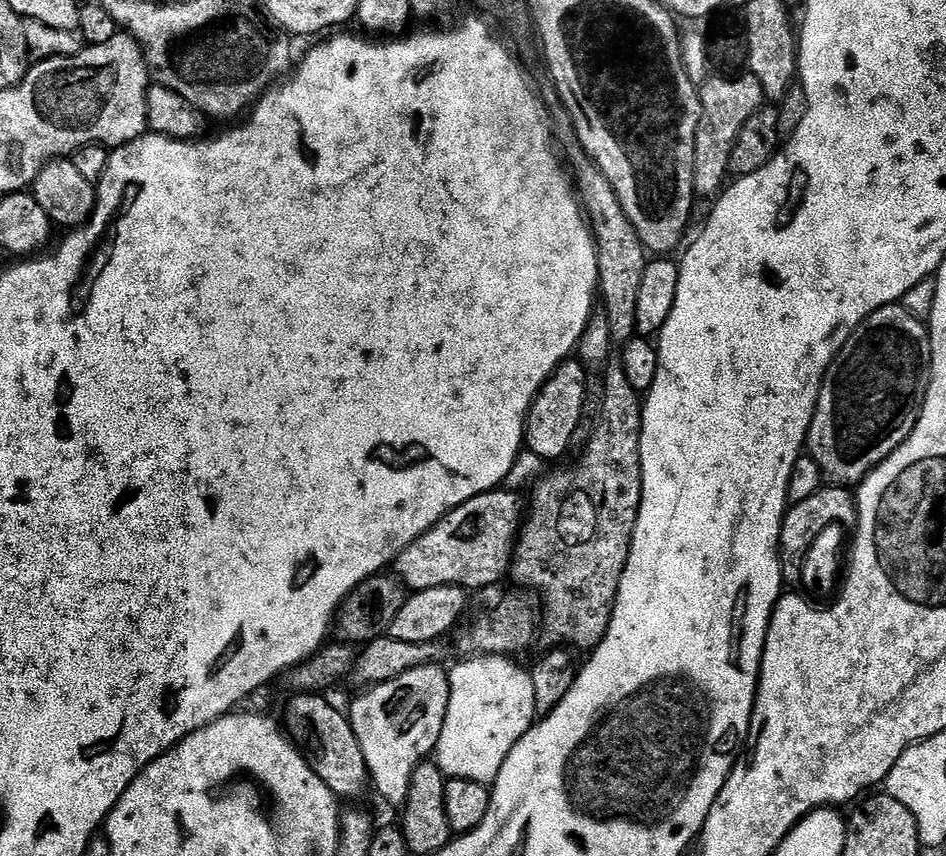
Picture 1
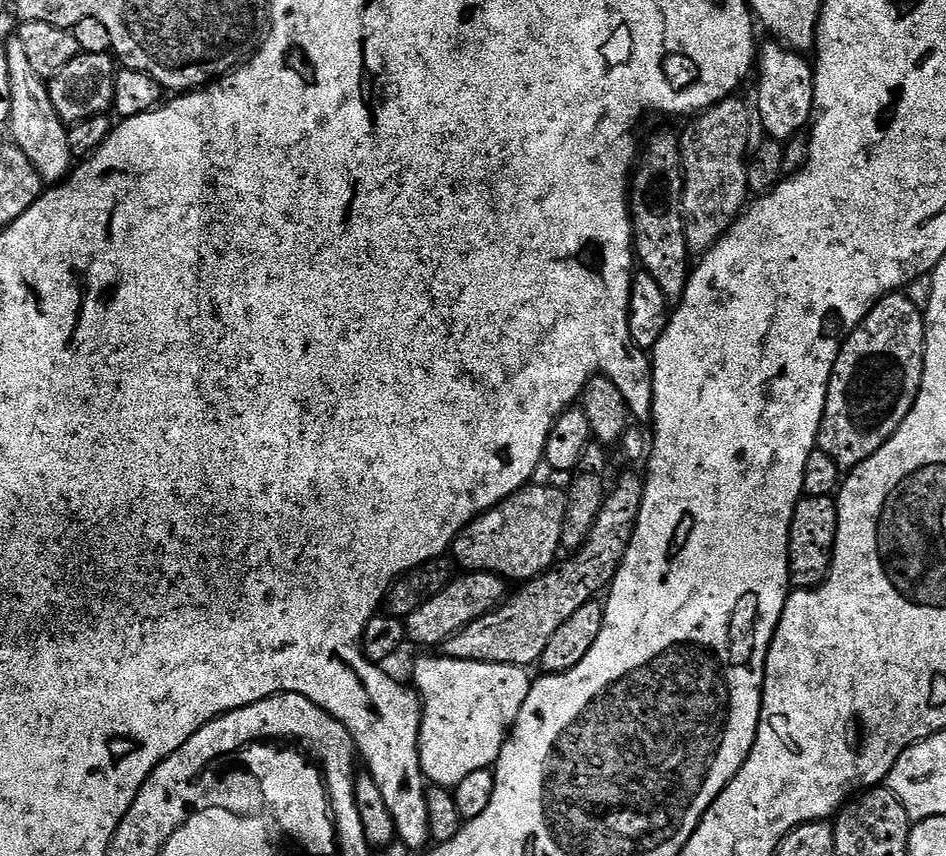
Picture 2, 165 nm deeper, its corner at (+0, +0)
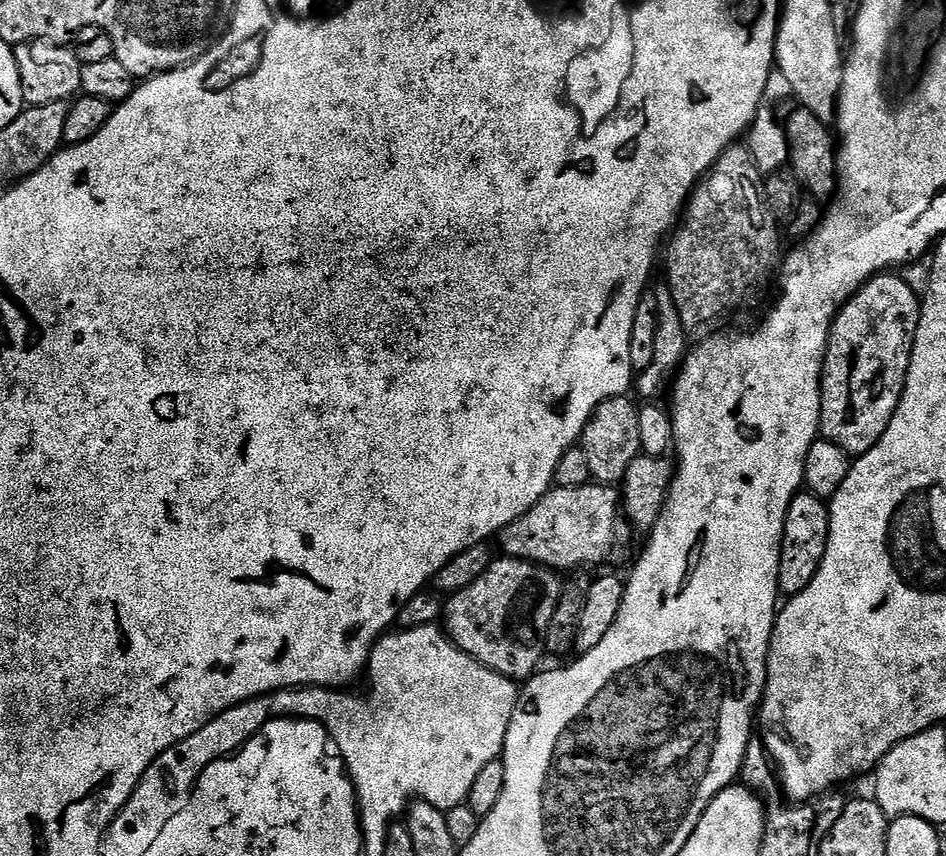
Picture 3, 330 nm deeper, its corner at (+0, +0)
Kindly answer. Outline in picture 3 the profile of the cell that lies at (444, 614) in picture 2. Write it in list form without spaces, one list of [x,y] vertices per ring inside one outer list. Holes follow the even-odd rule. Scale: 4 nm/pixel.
[[[501,555],[493,559],[478,582],[470,582],[466,590],[458,590],[447,597],[442,608],[442,628],[448,639],[473,660],[501,672],[513,682],[524,682],[541,667],[540,659],[546,656],[544,639],[562,592],[562,576],[557,569]]]

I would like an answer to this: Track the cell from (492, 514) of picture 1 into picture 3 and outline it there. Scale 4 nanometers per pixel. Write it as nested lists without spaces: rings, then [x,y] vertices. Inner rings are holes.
[[[589,482],[577,488],[549,488],[547,494],[522,518],[498,533],[500,552],[516,560],[544,564],[557,570],[604,564],[628,548],[630,524],[622,518],[622,496],[615,487]]]

